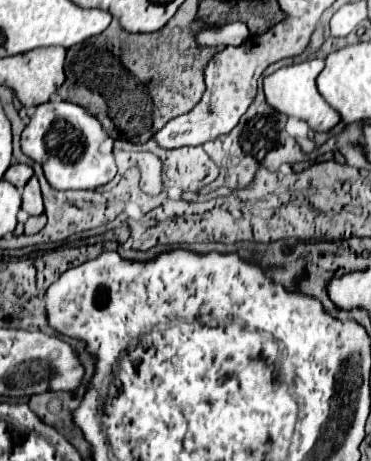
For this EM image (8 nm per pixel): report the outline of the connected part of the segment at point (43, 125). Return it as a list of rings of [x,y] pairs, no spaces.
[[[51,100],[37,106],[29,126],[23,130],[23,152],[39,162],[45,170],[47,182],[57,190],[93,190],[111,182],[117,174],[117,164],[111,152],[101,152],[101,144],[109,138],[101,122],[83,106]]]

